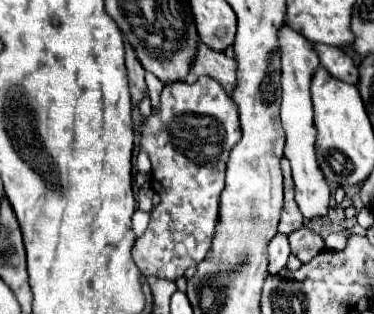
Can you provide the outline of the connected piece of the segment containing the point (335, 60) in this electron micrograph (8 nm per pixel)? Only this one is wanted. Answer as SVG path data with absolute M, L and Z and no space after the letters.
M316 44L314 48L320 56L320 64L334 78L348 82L348 84L354 84L354 86L358 84L358 68L356 68L354 60L344 50L338 50L338 48L332 48L332 46L322 46L322 44Z

